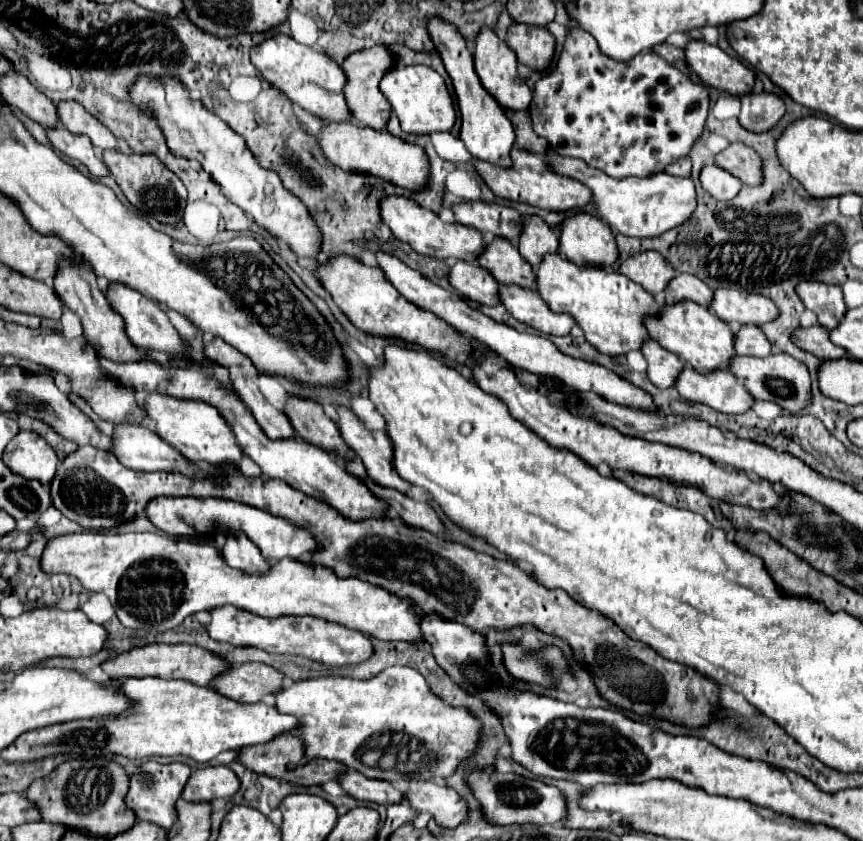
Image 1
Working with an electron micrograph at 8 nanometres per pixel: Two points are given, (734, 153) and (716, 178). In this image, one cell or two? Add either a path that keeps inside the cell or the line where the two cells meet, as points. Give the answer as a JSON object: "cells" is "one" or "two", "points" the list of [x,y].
{"cells":"two","points":[[711,162],[722,169],[728,170],[743,185]]}

